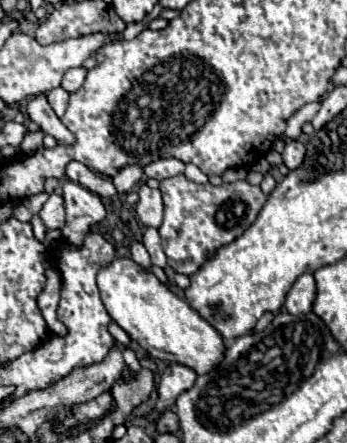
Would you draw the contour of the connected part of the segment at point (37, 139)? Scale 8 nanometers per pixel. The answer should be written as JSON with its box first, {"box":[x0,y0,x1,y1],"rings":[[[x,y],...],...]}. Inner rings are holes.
{"box":[20,131,44,155],"rings":[[[38,131],[38,133],[26,133],[26,137],[24,137],[22,145],[20,145],[22,153],[26,153],[26,155],[34,153],[34,151],[42,145],[42,137],[44,137],[44,133],[42,133],[42,131]]]}

